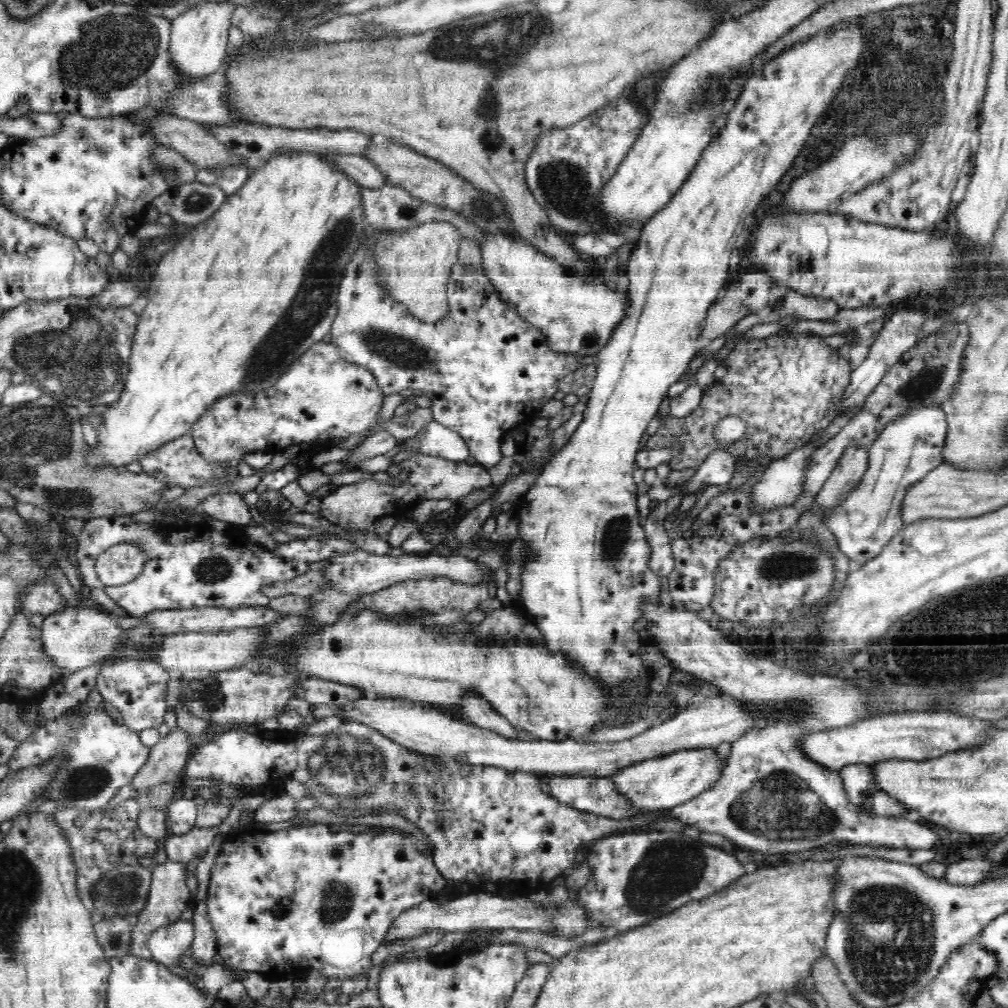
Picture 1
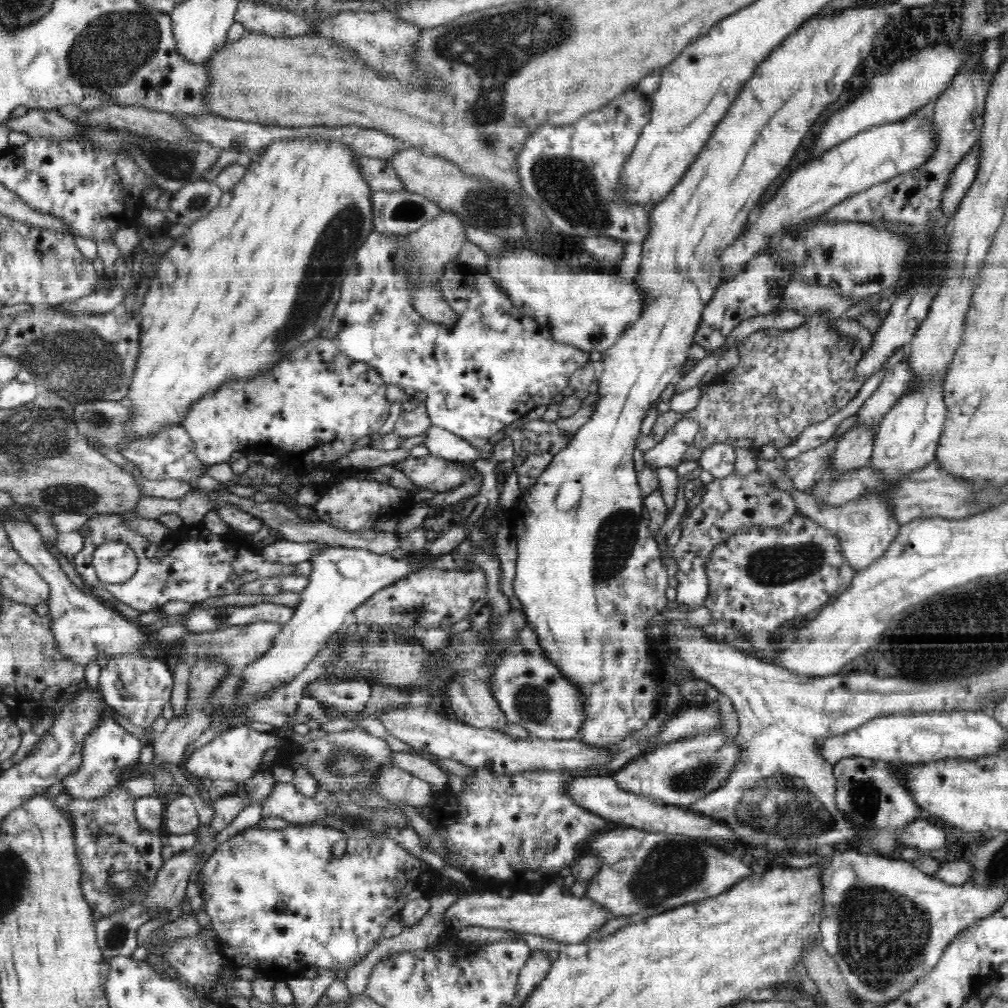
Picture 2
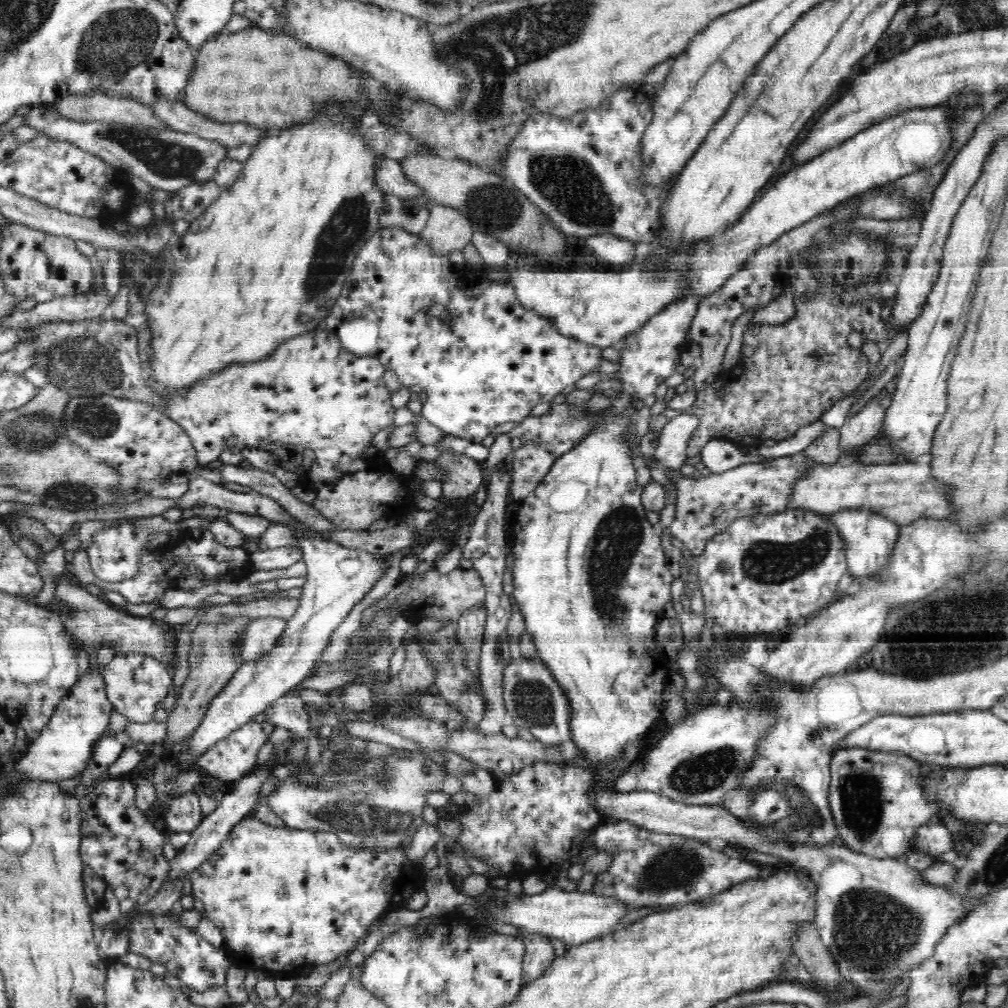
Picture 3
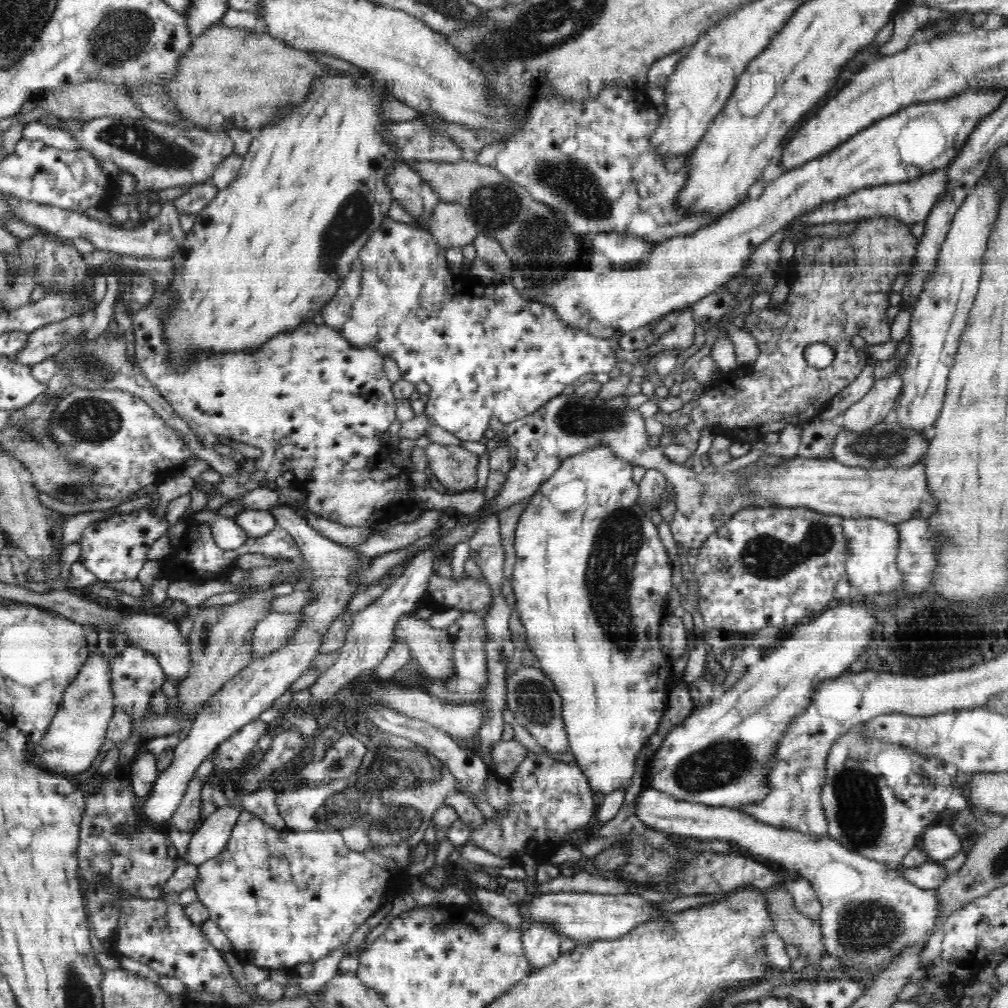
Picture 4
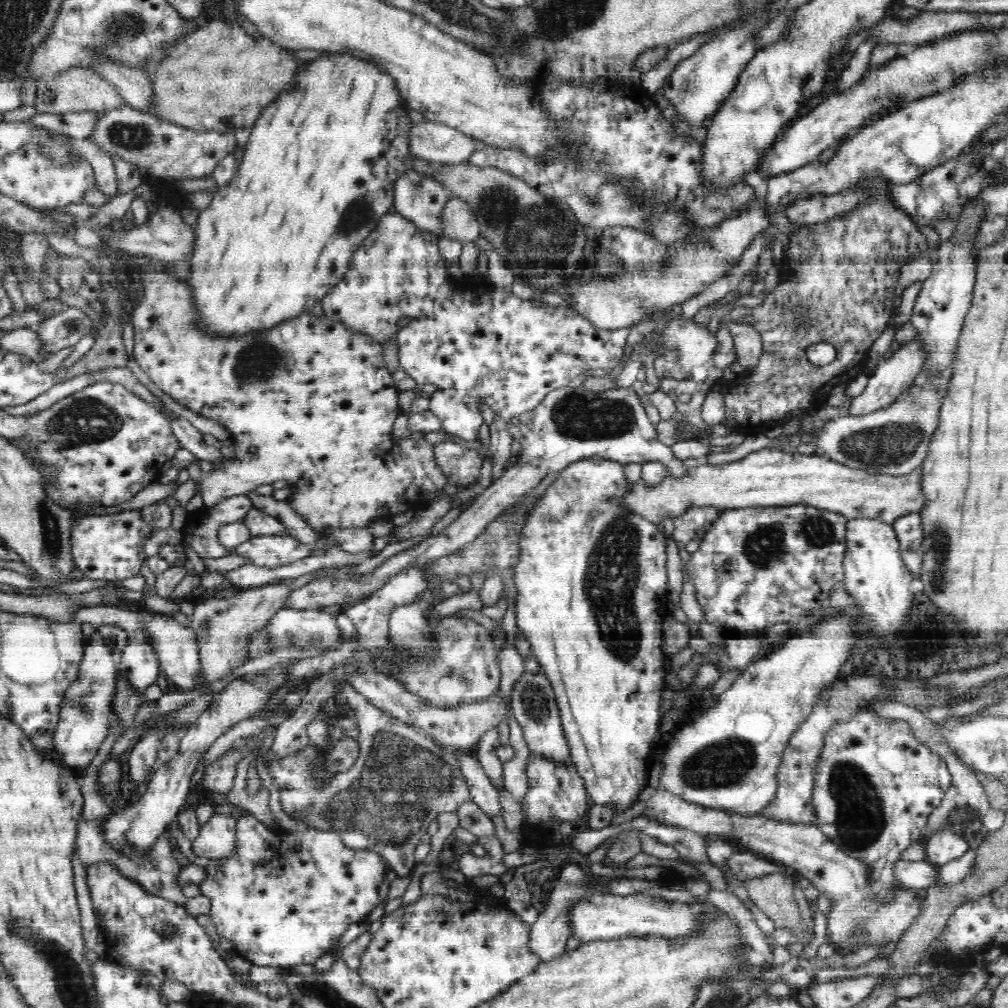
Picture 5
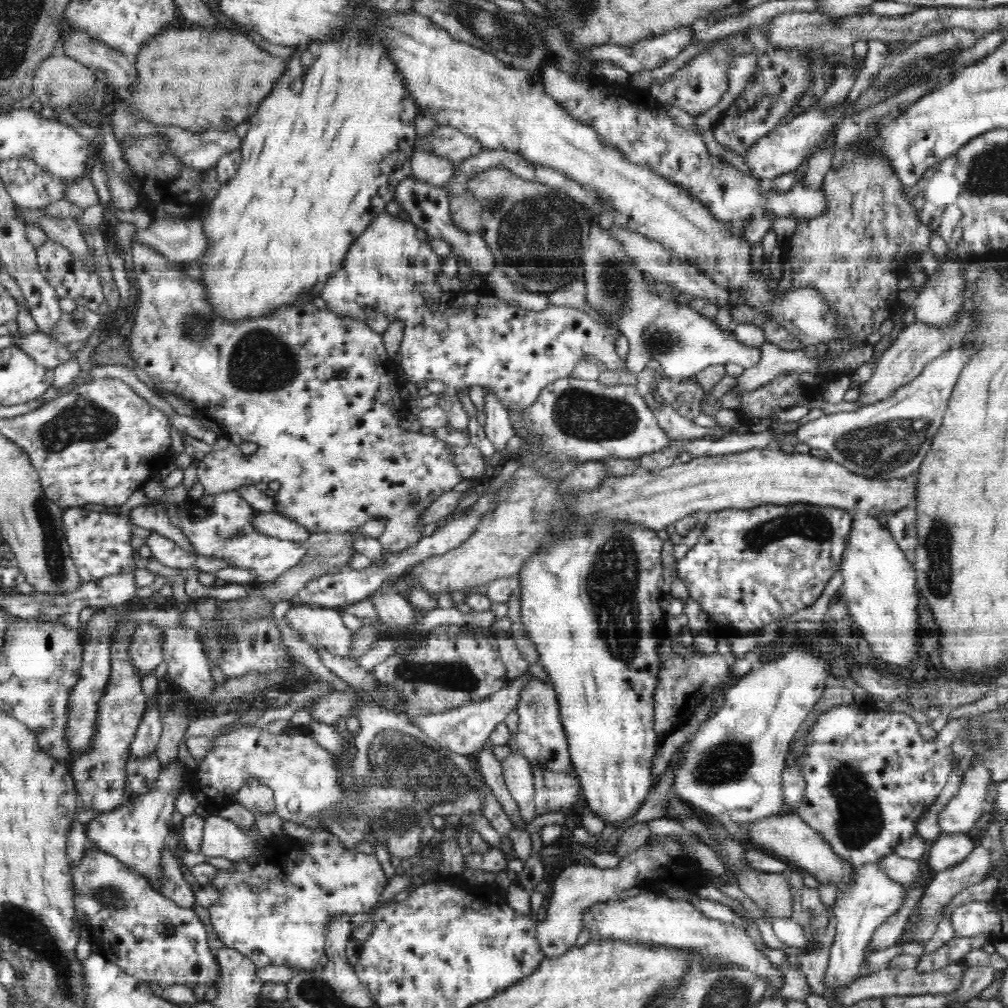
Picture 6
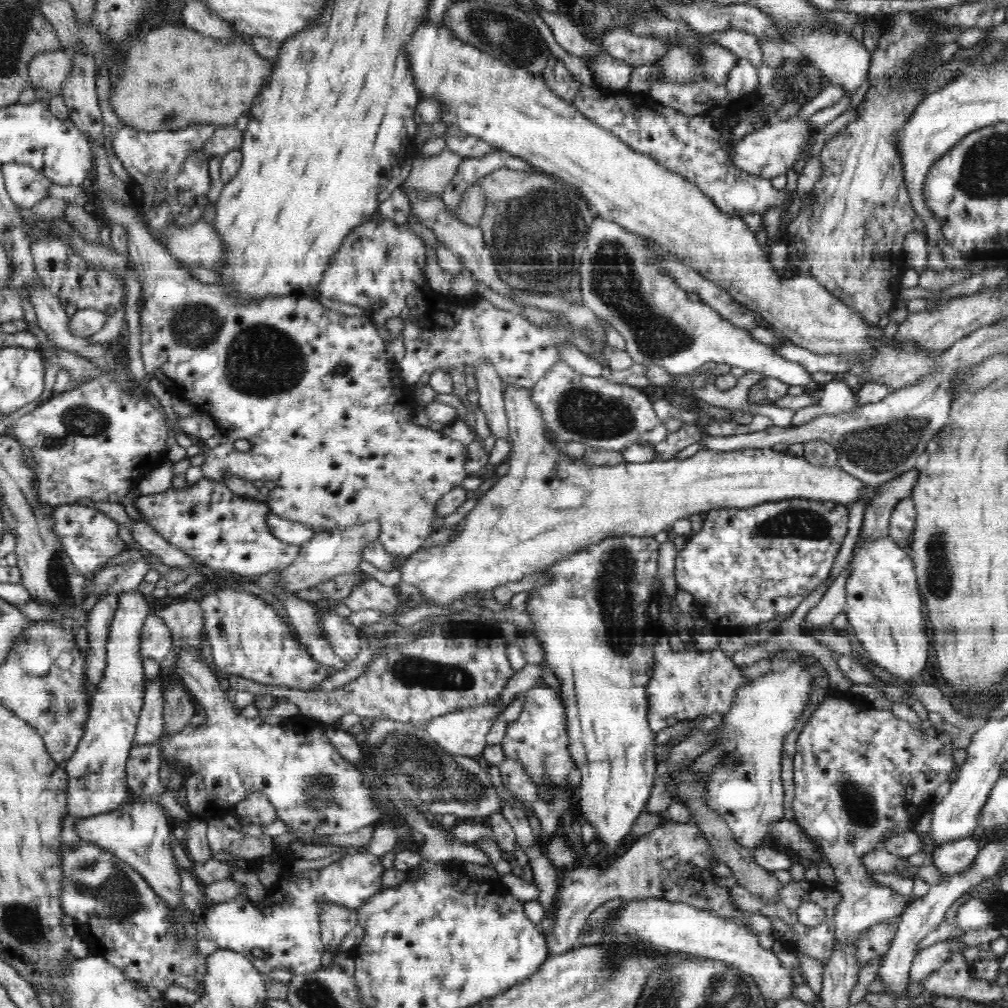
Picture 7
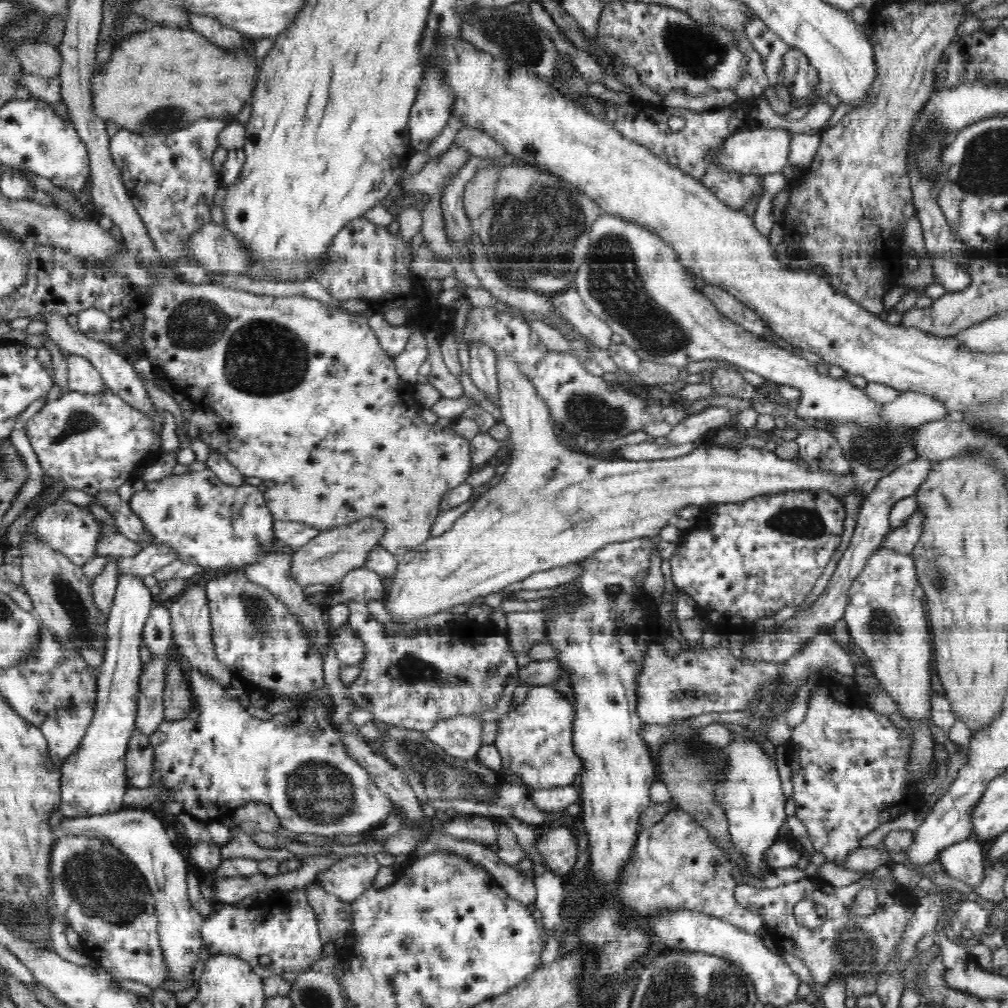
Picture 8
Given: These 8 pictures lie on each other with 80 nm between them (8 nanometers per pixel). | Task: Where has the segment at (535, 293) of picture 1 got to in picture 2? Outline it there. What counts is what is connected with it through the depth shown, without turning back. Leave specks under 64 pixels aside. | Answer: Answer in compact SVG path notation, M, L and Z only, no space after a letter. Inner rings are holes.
M518 248L518 250L505 250L500 254L496 255L496 258L490 258L490 264L488 264L488 275L492 279L496 280L496 285L502 289L502 292L506 293L506 296L510 297L510 302L514 303L514 306L518 307L523 311L525 315L534 318L534 321L538 322L540 326L546 326L550 330L551 337L558 344L572 345L576 349L591 352L602 352L603 350L608 350L611 346L614 346L614 342L618 341L620 335L623 334L627 328L630 328L632 324L636 323L639 319L639 315L642 314L642 293L638 292L638 285L634 282L634 277L629 279L624 279L618 275L617 271L612 273L602 273L602 272L576 272L572 274L570 270L558 266L556 262L552 262L550 258L545 258L544 256L538 256L535 252L532 252L530 248L524 250L524 248Z

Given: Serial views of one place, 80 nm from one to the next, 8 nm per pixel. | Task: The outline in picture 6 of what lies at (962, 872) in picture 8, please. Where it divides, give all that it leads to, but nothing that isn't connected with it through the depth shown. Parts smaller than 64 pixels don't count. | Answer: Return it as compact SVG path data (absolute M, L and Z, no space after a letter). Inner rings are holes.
M940 833L929 846L925 863L931 873L942 872L954 864L960 864L975 846L976 843L968 835Z

